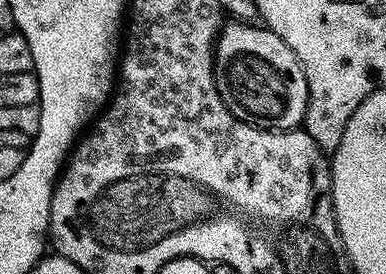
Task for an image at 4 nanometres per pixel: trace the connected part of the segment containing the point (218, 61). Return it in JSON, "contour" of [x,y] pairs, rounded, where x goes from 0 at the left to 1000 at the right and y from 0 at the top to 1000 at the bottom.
{"contour":[[[591,73],[570,102],[557,142],[552,182],[557,215],[557,314],[573,347],[573,376],[593,391],[593,405],[614,434],[661,456],[668,471],[769,471],[782,460],[785,423],[795,401],[795,292],[790,259],[759,201],[759,186],[738,157],[738,142],[718,131],[705,106],[671,84]]]}

